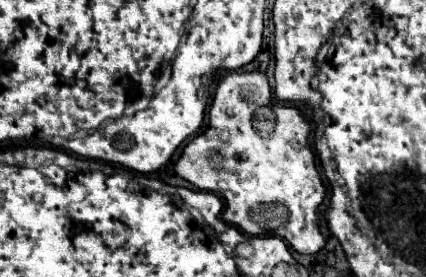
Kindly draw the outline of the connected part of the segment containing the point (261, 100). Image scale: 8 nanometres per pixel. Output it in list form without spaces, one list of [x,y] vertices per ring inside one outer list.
[[[226,72],[218,80],[208,110],[206,130],[184,146],[174,172],[198,190],[222,194],[228,204],[226,220],[242,232],[250,236],[278,236],[288,240],[288,244],[300,254],[316,254],[326,246],[318,220],[318,208],[326,198],[326,186],[316,170],[316,156],[310,150],[310,130],[310,120],[298,106],[278,104],[272,100],[268,76],[264,72]]]

